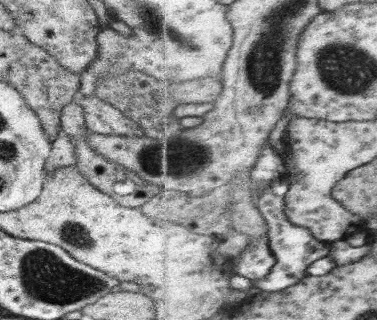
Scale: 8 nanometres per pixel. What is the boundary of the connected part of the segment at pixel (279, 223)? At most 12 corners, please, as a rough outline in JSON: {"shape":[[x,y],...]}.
{"shape":[[280,177],[258,197],[267,220],[274,272],[252,280],[286,290],[330,252],[287,215],[291,184]]}

